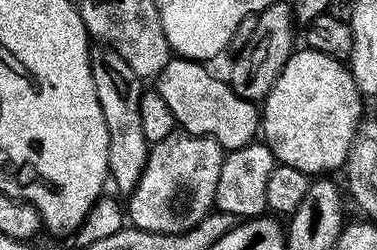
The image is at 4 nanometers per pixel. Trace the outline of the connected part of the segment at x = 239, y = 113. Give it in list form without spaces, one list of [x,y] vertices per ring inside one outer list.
[[[177,55],[171,56],[170,61],[159,71],[156,78],[156,88],[159,95],[168,103],[172,115],[176,115],[178,125],[185,132],[194,133],[197,137],[216,139],[216,143],[226,151],[251,144],[260,133],[259,106],[255,102],[240,99],[240,95],[236,95],[236,91],[232,91],[232,87],[223,78],[221,81],[220,78],[213,77],[206,69],[209,68],[205,64],[188,61],[185,57]]]

